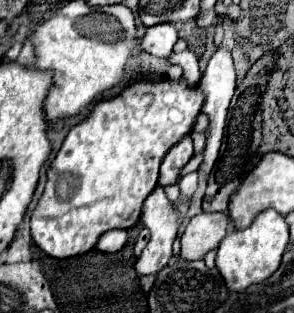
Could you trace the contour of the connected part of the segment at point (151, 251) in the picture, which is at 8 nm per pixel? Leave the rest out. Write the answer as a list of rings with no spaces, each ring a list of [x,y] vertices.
[[[157,186],[143,204],[143,224],[151,232],[151,240],[139,256],[135,270],[143,274],[157,274],[171,258],[171,246],[179,232],[179,212],[175,204],[165,196],[165,190]]]

